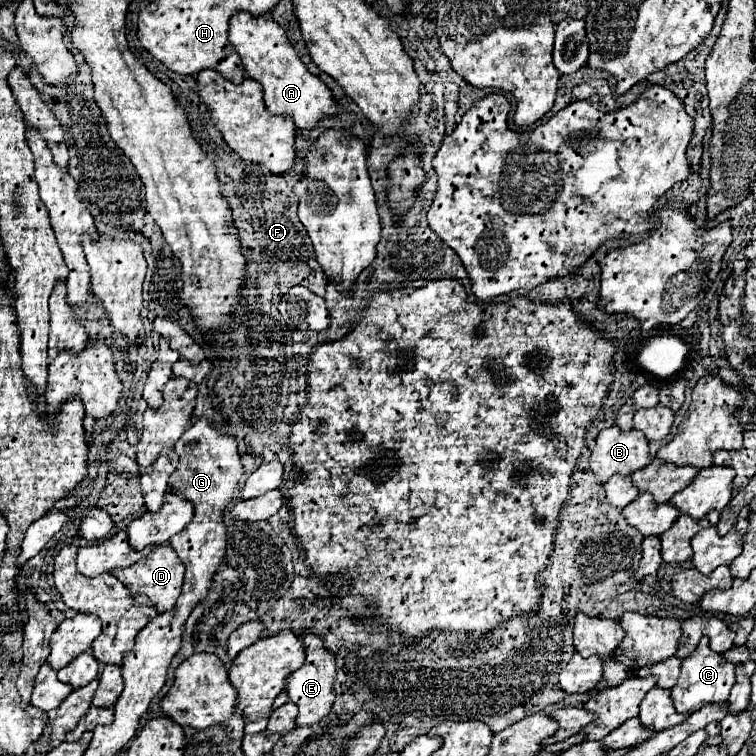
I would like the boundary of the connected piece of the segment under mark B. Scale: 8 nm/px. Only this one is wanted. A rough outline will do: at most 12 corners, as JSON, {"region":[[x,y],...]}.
{"region":[[602,429],[590,469],[606,483],[650,465],[642,431]]}

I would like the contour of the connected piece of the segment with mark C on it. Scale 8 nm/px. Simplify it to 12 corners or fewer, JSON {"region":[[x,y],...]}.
{"region":[[702,637],[670,689],[678,713],[728,701],[734,665]]}

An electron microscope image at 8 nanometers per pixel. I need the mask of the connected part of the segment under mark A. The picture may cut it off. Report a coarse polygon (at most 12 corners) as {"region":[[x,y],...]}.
{"region":[[240,11],[232,47],[272,115],[314,129],[332,91],[270,17]]}

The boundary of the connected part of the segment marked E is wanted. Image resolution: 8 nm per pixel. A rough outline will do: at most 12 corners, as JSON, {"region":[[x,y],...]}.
{"region":[[312,631],[302,633],[306,663],[286,693],[312,725],[334,705],[334,655]]}

